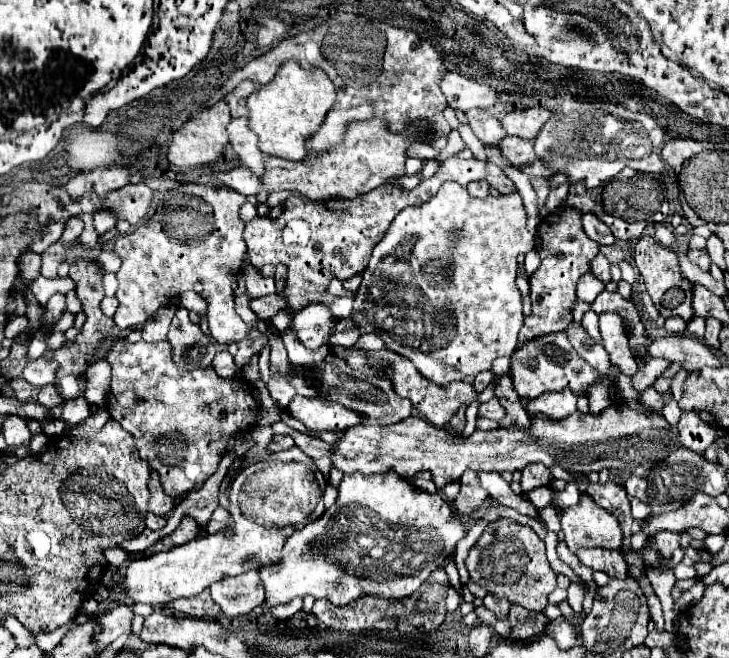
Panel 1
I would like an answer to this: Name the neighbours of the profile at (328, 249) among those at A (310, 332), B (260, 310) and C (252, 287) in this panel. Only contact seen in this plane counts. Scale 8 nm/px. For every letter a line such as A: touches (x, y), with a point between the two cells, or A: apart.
A: touches (310, 304)
B: touches (282, 298)
C: touches (254, 266)

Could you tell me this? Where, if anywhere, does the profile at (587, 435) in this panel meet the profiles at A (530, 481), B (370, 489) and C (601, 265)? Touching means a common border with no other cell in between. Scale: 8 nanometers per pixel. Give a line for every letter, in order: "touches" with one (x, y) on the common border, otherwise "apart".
A: touches (536, 462)
B: touches (379, 473)
C: apart

